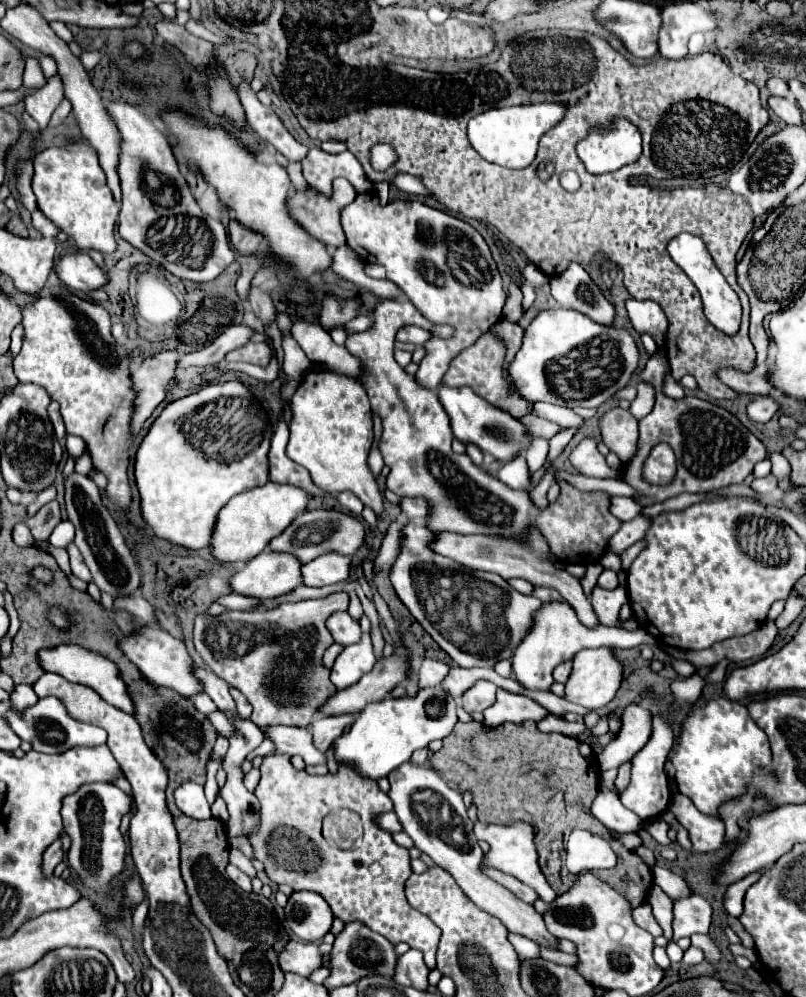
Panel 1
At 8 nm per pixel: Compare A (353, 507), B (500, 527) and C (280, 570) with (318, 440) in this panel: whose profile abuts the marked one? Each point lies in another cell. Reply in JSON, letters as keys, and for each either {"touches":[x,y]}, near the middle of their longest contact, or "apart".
{"A":{"touches":[354,495]},"B":{"touches":[366,393]},"C":"apart"}

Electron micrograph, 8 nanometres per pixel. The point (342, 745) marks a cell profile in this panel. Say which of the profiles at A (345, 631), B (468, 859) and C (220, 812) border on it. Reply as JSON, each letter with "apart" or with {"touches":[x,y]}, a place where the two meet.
{"A":"apart","B":{"touches":[397,768]},"C":"apart"}

